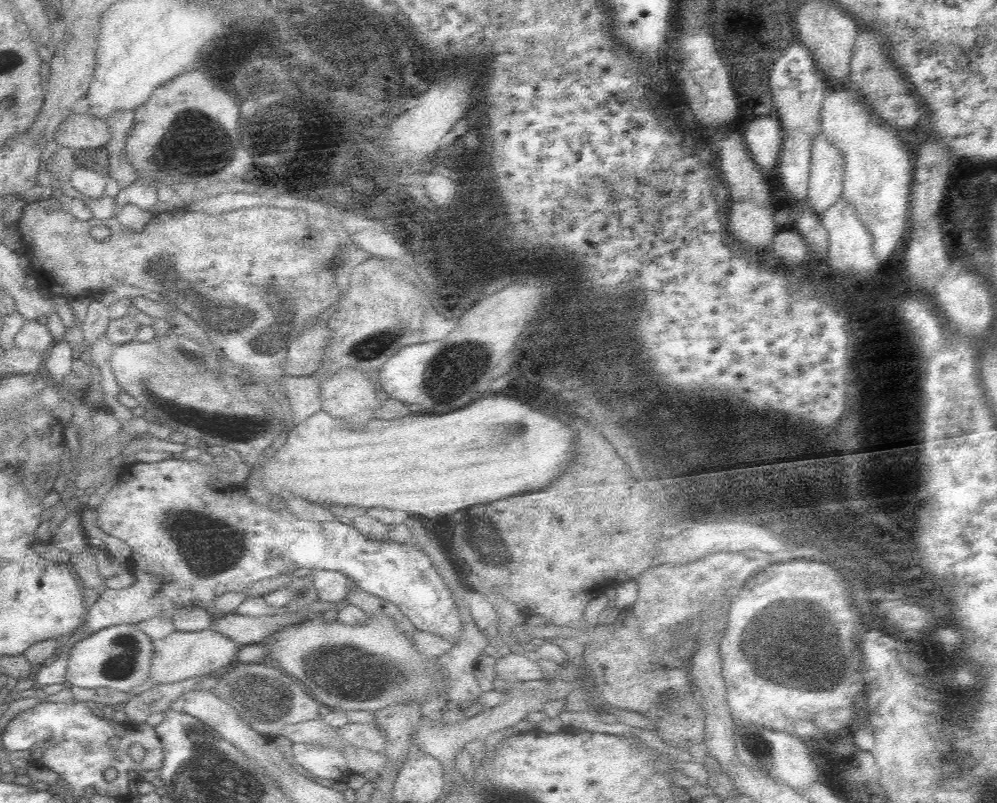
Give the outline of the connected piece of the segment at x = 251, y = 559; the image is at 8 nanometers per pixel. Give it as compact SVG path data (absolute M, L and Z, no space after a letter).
M170 457L155 463L132 462L119 469L112 488L95 511L98 513L99 528L106 536L121 539L132 549L131 555L126 558L130 562L135 581L122 590L102 592L96 603L90 606L82 630L70 635L65 651L59 654L56 660L51 659L34 671L36 684L42 684L42 688L47 688L48 684L65 684L68 658L74 644L84 640L86 636L100 632L103 628L117 624L136 625L156 615L171 618L174 611L186 606L198 606L216 618L223 614L213 608L213 601L217 597L227 592L242 594L247 592L253 583L264 578L286 578L300 568L341 572L349 578L352 586L383 600L394 602L417 630L432 632L452 644L460 640L464 624L460 608L451 588L442 580L424 552L410 544L374 542L362 536L354 526L342 524L338 520L298 520L288 510L272 510L270 506L254 504L250 498L242 498L242 494L246 494L244 486L222 482L211 465L202 464L198 459L181 460Z

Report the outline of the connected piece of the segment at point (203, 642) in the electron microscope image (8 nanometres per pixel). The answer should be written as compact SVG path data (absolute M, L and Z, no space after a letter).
M208 627L196 632L174 631L170 636L162 640L154 640L154 654L152 654L152 666L149 679L157 684L172 684L194 677L214 676L217 672L228 667L241 649L236 641L216 632Z

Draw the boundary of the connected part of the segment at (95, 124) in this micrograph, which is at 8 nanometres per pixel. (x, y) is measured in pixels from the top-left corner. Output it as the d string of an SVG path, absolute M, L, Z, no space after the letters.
M90 112L68 116L53 134L60 147L73 149L83 154L86 148L105 146L110 138L107 122L94 117Z

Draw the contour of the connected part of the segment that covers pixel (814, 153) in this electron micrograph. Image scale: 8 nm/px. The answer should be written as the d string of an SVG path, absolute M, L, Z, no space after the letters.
M822 134L811 143L807 206L822 214L841 198L844 159L842 153Z

